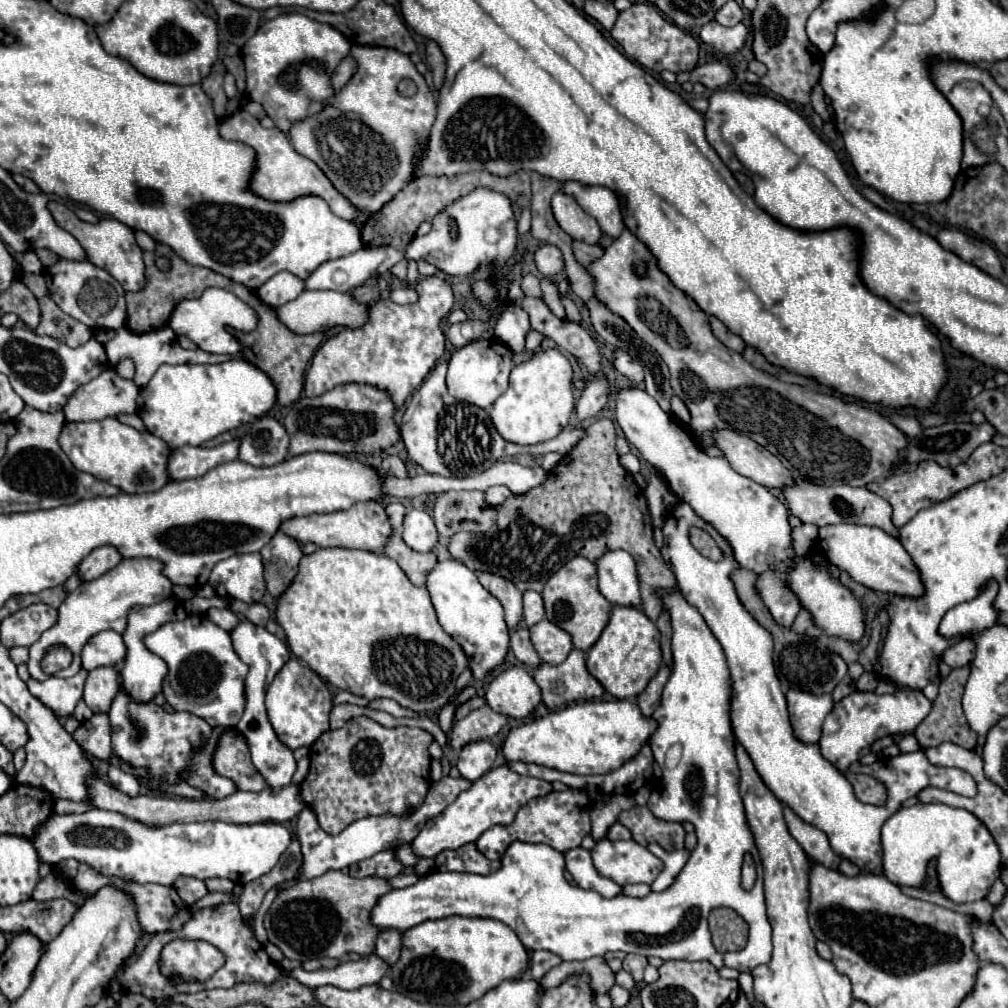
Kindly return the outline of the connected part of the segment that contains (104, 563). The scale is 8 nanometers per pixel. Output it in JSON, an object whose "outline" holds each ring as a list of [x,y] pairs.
{"outline":[[[111,545],[99,547],[81,561],[79,577],[81,577],[81,581],[93,581],[93,579],[101,577],[103,573],[107,573],[109,569],[113,569],[119,561],[121,561],[121,555],[115,547],[111,547]]]}

